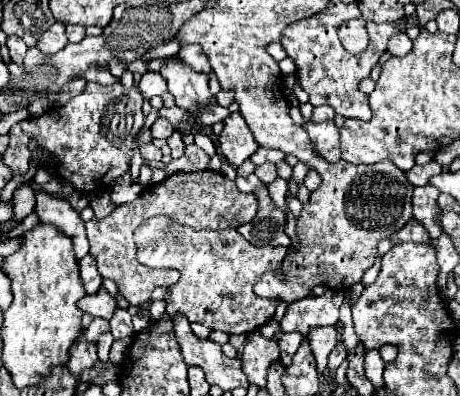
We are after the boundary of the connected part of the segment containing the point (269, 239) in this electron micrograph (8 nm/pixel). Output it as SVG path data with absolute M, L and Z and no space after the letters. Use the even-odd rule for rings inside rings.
M257 189L255 195L259 199L259 211L257 211L253 221L239 225L237 233L241 233L255 247L263 247L263 245L269 245L269 247L285 245L285 247L289 247L291 241L283 231L285 213L271 201L267 189Z

